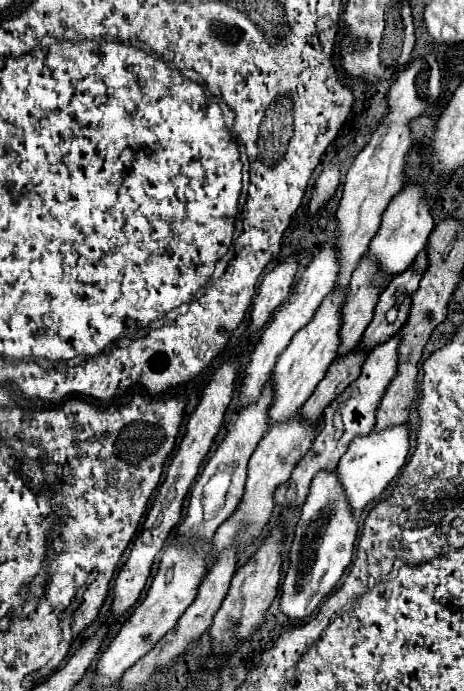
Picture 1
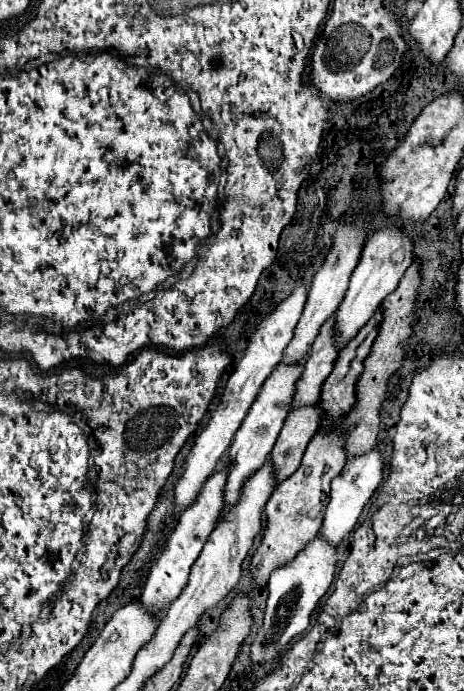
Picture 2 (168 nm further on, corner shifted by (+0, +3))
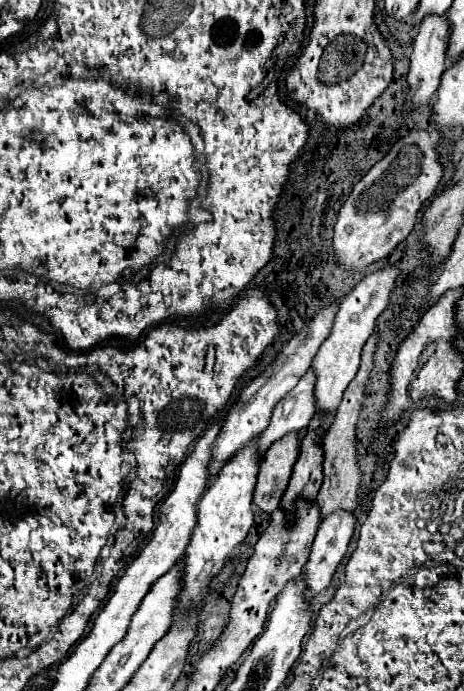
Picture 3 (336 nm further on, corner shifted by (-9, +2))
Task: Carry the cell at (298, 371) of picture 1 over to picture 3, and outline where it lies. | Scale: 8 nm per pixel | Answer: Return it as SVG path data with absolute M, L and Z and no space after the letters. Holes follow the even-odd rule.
M259 434L243 446L223 466L223 470L213 478L207 494L199 502L199 524L193 530L191 542L185 550L187 560L185 560L185 588L179 600L179 608L185 608L191 602L199 602L201 594L209 586L211 578L223 568L223 564L233 556L237 546L245 540L251 524L253 524L253 494L257 486L257 476L259 476L259 466L261 466L261 452L259 452Z

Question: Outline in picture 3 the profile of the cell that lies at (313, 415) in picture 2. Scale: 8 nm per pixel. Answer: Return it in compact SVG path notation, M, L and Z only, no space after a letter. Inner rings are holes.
M291 432L273 442L265 454L259 470L259 482L255 488L255 504L263 512L273 512L289 486L295 458L299 458L299 432Z

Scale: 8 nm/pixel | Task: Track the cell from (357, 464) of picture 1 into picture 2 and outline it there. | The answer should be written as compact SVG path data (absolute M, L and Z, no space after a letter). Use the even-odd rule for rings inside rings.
M374 449L374 451L366 453L366 455L348 459L344 469L342 469L342 473L334 477L332 493L330 493L330 503L326 507L322 529L320 529L320 535L326 539L326 543L338 547L350 535L350 531L358 523L362 507L368 503L368 499L374 495L376 487L382 483L382 465L384 465L382 455Z

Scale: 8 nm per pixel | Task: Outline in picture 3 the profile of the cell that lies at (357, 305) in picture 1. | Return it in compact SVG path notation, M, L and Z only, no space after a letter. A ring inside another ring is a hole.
M311 368L299 380L299 384L275 406L271 422L261 436L261 446L259 446L261 452L265 452L275 440L283 438L285 434L303 430L309 424L309 420L313 418L315 408L317 408L315 382L317 382L317 374Z

